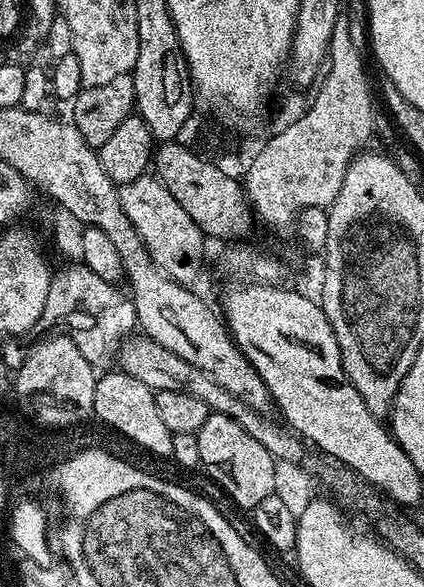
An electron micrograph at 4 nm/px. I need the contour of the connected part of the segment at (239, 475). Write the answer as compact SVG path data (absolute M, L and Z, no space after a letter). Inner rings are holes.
M212 413L200 425L197 433L200 445L200 464L230 494L230 499L238 507L253 509L264 501L264 497L275 494L274 477L276 460L232 417Z

